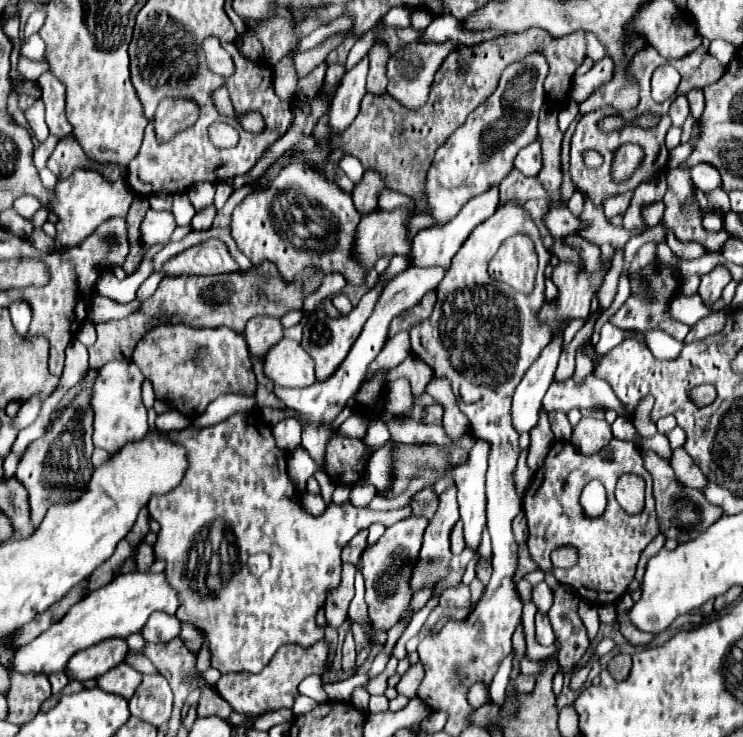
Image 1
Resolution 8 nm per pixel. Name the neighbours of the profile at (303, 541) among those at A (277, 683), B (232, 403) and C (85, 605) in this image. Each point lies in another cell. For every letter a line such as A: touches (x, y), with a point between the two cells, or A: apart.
A: touches (272, 658)
B: touches (224, 420)
C: touches (175, 588)

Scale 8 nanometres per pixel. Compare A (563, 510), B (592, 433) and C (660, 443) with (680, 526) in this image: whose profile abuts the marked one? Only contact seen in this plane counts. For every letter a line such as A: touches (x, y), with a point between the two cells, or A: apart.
A: touches (647, 472)
B: apart
C: touches (655, 452)

